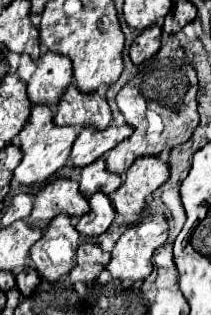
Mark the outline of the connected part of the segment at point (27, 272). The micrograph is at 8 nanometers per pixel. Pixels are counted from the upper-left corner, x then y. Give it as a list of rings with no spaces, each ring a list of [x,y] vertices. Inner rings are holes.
[[[25,267],[19,275],[17,275],[17,289],[27,297],[33,293],[33,289],[39,285],[41,277],[33,267]]]

